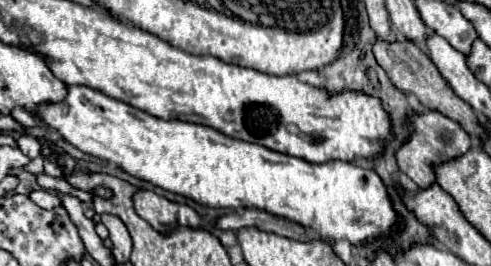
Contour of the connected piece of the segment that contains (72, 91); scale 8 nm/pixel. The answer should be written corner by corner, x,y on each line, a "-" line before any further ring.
68,86
68,96
60,104
48,104
38,108
38,118
48,126
58,130
70,144
86,154
118,164
124,172
146,180
164,190
192,198
198,204
212,208
258,208
280,218
302,224
304,228
316,230
332,240
348,240
350,244
362,244
376,236
390,232
396,222
396,212
392,210
390,198
378,174
368,168
356,168
350,162
330,160
324,164
310,164
302,158
286,156
268,150
260,144
250,144
224,136
222,132
182,122
182,120
162,120
142,112
130,104
114,100
88,86

